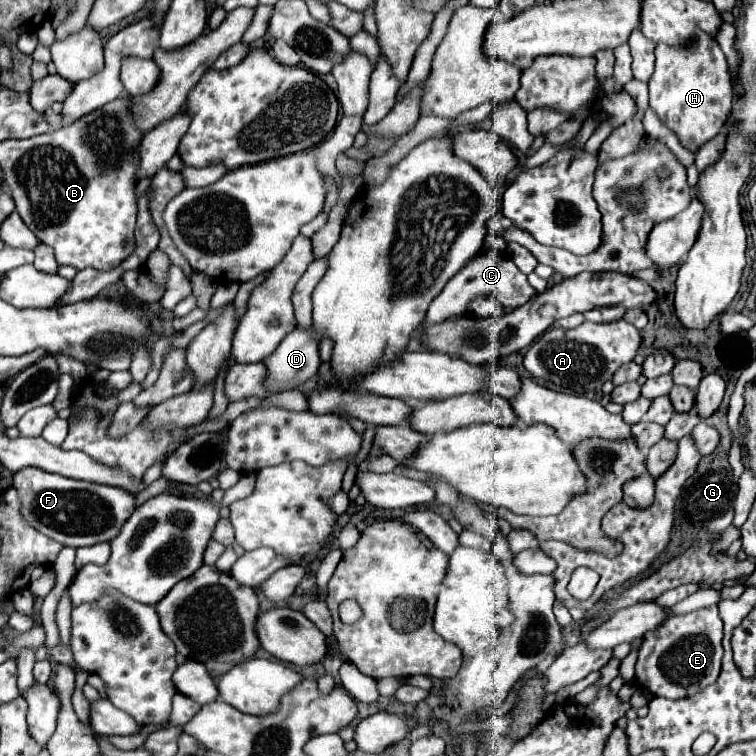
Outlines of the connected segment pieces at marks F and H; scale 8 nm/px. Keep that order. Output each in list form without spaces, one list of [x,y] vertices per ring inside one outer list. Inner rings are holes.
[[[40,468],[18,470],[12,484],[20,494],[22,516],[26,522],[52,540],[70,548],[110,542],[120,534],[122,524],[132,516],[136,508],[136,496],[126,490],[64,478],[60,474],[42,472]]]
[[[696,36],[688,48],[672,48],[666,44],[656,44],[656,70],[648,82],[650,86],[650,108],[660,116],[660,120],[676,132],[680,142],[696,152],[704,142],[714,138],[730,112],[732,88],[728,62],[718,42],[712,36]]]

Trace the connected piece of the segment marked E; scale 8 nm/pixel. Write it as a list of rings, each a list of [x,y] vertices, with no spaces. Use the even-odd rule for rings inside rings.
[[[716,606],[672,616],[660,628],[656,628],[656,632],[648,632],[648,636],[644,636],[644,644],[638,650],[636,684],[648,690],[652,696],[672,700],[688,698],[718,678],[722,656],[722,620]]]

